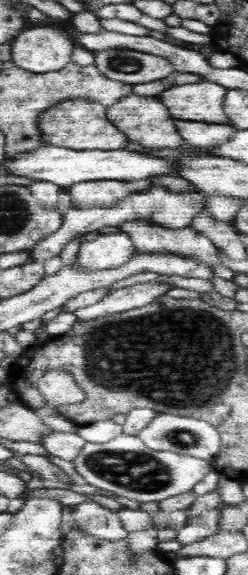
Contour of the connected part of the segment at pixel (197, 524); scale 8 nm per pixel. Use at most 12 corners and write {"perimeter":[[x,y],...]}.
{"perimeter":[[222,508],[204,511],[178,530],[183,546],[218,533]]}

